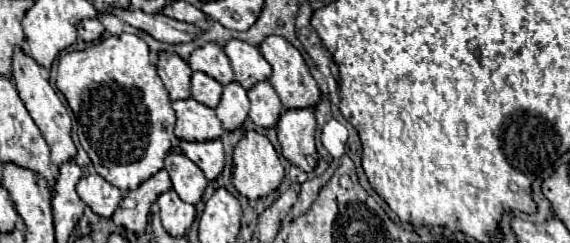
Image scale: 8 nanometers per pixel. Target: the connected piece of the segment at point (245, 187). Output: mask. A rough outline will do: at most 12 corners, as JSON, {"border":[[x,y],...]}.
{"border":[[261,132],[233,152],[233,186],[247,200],[277,190],[283,166]]}

